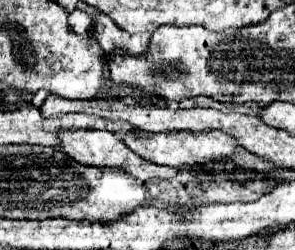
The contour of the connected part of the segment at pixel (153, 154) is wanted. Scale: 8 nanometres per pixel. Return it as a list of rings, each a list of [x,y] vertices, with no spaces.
[[[177,131],[177,133],[141,133],[141,135],[127,135],[125,145],[137,153],[139,157],[157,163],[157,165],[169,165],[169,167],[183,167],[187,163],[209,163],[209,161],[221,161],[231,159],[237,143],[231,139],[231,135],[223,131],[209,131],[209,133],[189,133],[189,131]]]

